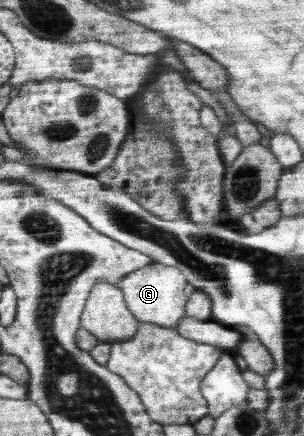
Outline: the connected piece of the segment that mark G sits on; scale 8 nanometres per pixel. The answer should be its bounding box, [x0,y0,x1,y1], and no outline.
[116,262,188,329]

